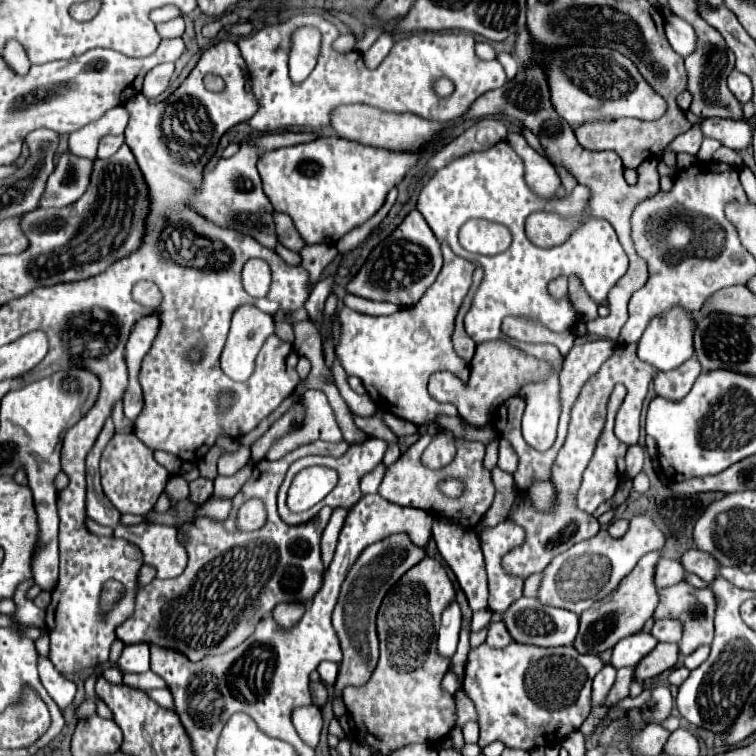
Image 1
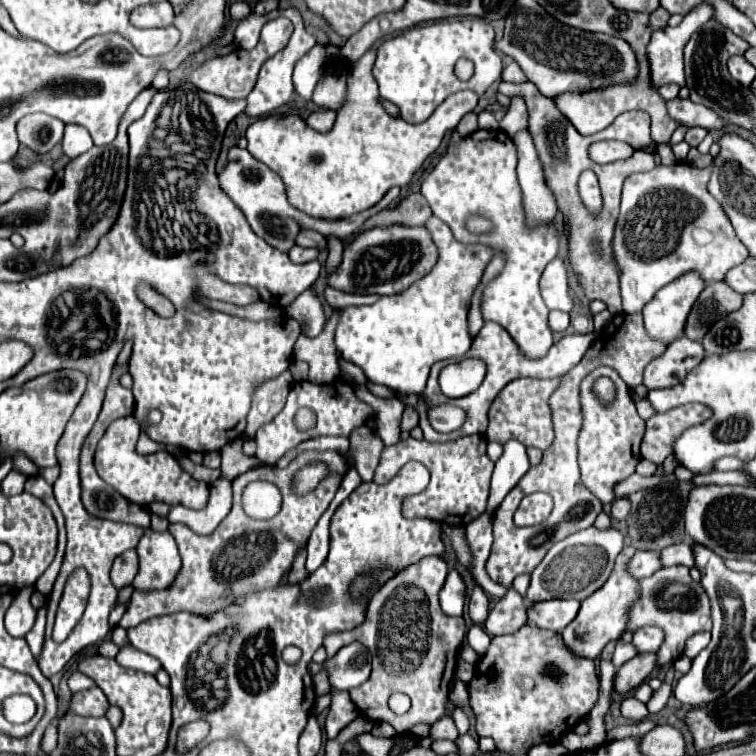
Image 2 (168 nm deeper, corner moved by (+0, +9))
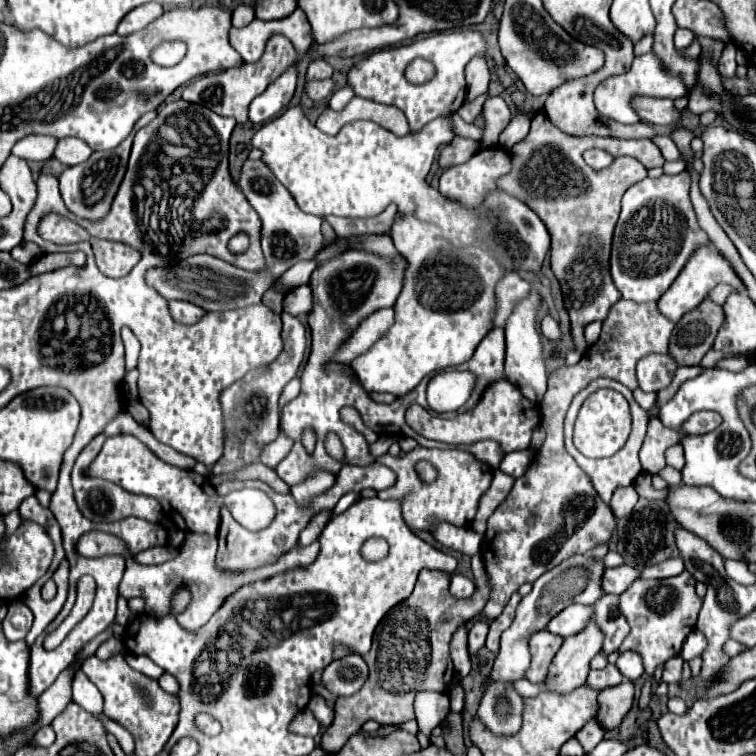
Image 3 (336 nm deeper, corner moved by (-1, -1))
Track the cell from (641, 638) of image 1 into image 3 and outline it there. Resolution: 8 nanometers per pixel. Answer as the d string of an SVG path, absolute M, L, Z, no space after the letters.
M615 663L607 665L605 669L601 671L591 671L589 677L587 677L587 685L597 689L597 691L603 691L607 687L613 687L613 685L619 685L623 681L623 675L621 671L617 671L619 667L615 667Z

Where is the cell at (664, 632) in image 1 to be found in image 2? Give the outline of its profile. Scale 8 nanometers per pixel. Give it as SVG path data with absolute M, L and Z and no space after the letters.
M642 627L632 635L632 645L638 655L652 653L662 645L662 631L658 627Z

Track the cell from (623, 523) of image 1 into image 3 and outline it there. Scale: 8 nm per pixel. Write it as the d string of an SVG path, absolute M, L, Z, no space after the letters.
M621 487L615 491L613 499L611 499L611 511L617 519L621 519L623 515L629 515L637 503L639 495L633 487Z

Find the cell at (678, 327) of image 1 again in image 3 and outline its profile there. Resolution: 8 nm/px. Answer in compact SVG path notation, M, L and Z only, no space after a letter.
M711 245L711 247L699 247L693 257L689 259L689 263L683 267L681 275L675 279L675 283L665 291L665 295L657 301L659 313L667 319L671 319L673 323L677 323L687 311L693 311L707 295L709 291L719 285L719 283L727 283L731 287L735 287L737 291L745 291L743 283L739 281L739 277L735 275L735 271L731 269L729 261L725 257L721 257L721 253Z

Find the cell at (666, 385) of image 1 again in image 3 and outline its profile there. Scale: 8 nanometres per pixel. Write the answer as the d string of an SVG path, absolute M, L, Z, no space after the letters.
M647 355L637 363L639 387L647 393L657 393L671 385L677 363L669 355Z

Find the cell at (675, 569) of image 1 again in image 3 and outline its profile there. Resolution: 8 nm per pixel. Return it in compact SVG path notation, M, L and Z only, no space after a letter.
M619 565L613 569L605 569L603 575L603 591L605 593L613 593L613 595L621 595L623 591L627 591L627 587L631 587L631 583L635 579L639 579L639 569L631 567L631 565Z

